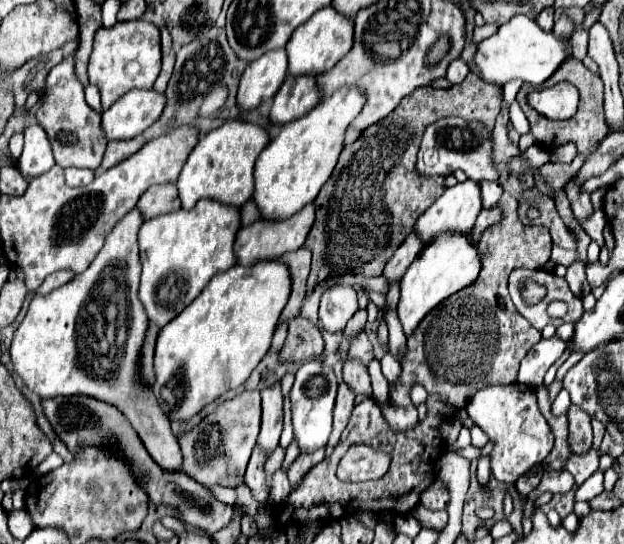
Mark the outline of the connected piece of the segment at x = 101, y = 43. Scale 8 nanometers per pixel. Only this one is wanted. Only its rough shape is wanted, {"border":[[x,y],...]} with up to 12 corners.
{"border":[[143,19],[99,27],[89,81],[109,109],[161,71],[159,29]]}

